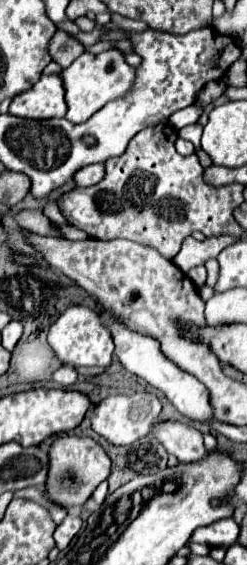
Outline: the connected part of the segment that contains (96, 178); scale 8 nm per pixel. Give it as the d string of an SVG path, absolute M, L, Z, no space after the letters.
M95 163L95 165L87 165L83 169L79 169L79 173L75 173L73 181L77 187L91 187L95 183L99 183L103 179L103 163Z

